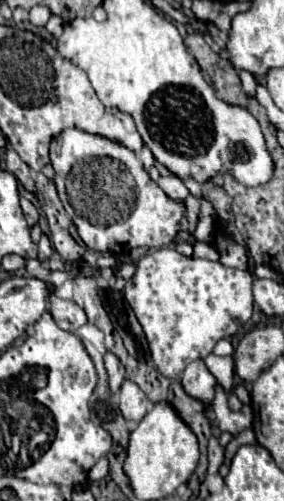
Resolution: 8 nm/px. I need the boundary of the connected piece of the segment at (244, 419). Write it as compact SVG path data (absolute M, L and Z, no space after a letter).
M216 384L216 396L212 400L212 408L218 420L220 430L230 432L230 434L240 434L242 430L252 426L252 408L244 406L240 412L232 412L228 408L228 394L220 384Z

